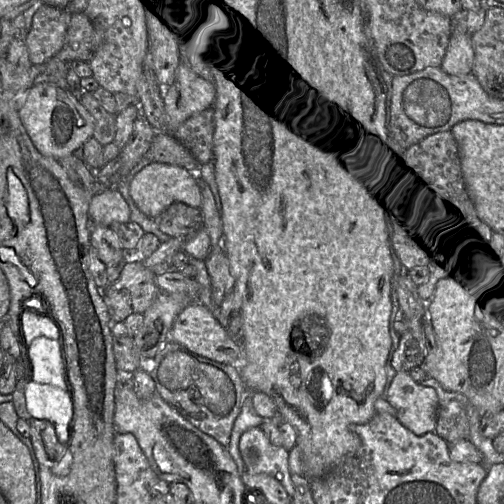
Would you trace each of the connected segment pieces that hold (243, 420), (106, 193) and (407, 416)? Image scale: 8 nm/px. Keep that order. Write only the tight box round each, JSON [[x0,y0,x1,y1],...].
[[226,395,264,475],[88,187,130,226],[387,371,440,435]]

